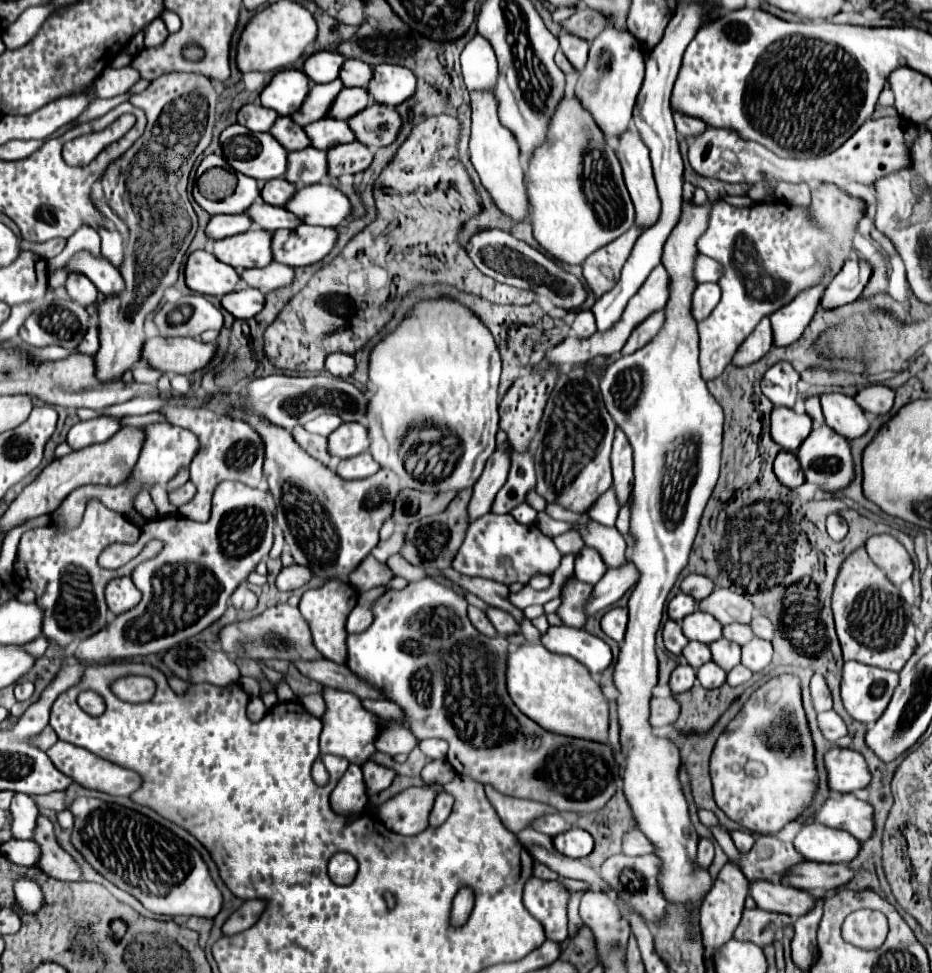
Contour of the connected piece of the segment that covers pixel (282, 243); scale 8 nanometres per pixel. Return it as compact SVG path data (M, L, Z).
M298 225L294 231L274 231L274 261L288 267L306 267L328 255L336 243L338 233L330 227Z

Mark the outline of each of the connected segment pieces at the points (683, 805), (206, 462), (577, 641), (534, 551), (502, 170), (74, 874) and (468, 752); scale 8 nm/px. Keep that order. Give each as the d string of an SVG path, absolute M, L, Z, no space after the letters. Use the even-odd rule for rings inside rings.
M684 201L682 203L682 219L678 219L678 227L674 227L674 231L670 233L670 239L666 239L666 247L662 251L662 265L666 267L666 271L670 271L670 303L666 303L666 323L662 325L662 331L658 331L658 335L654 339L650 339L650 343L646 343L642 349L638 349L636 353L628 355L628 357L620 357L616 359L608 369L606 373L602 375L602 381L600 381L600 389L602 389L602 397L604 397L604 403L606 403L606 409L608 413L612 415L612 419L616 421L616 425L626 433L632 449L634 449L634 505L632 505L632 523L630 523L630 533L636 537L636 545L632 547L632 561L634 565L638 567L640 571L640 581L636 583L632 595L630 595L630 601L628 601L628 611L630 611L630 619L628 619L628 629L626 629L626 639L624 643L620 645L620 655L618 655L618 661L614 665L614 685L618 689L618 699L616 699L616 705L618 705L618 725L620 725L620 743L622 747L630 747L630 751L626 753L626 767L624 767L624 773L622 773L622 779L624 779L624 795L626 795L626 801L630 803L630 809L632 809L632 815L634 815L634 823L636 827L650 839L650 843L654 843L654 855L660 859L660 869L658 869L658 885L660 885L660 891L666 895L666 901L670 903L676 903L676 905L690 905L692 909L704 901L704 897L708 895L710 887L712 887L712 877L708 873L708 869L704 867L698 867L698 863L694 863L696 859L696 847L698 847L698 833L690 821L690 813L688 813L688 801L684 797L684 791L682 791L682 785L680 785L680 779L678 779L678 769L680 769L680 749L666 737L658 737L654 735L654 727L650 725L648 717L650 717L650 699L652 699L652 689L654 685L658 683L658 659L656 659L656 649L654 649L654 637L656 637L656 631L660 627L660 619L662 619L662 611L664 611L664 603L666 603L666 597L676 581L676 577L680 575L680 571L686 567L688 563L688 553L690 553L690 547L692 547L692 541L696 537L696 531L698 531L698 521L702 517L702 511L706 507L706 501L716 485L716 479L718 479L718 469L720 469L720 451L722 451L722 423L724 423L724 413L722 413L722 407L718 405L718 401L710 395L710 391L706 389L706 381L700 379L700 367L698 367L698 327L696 327L696 321L692 319L690 315L690 295L694 293L694 287L698 283L694 283L694 259L698 255L698 247L696 247L696 241L702 237L702 233L706 231L708 227L708 217L710 217L710 207L714 203L712 201L706 201L702 205L694 205L692 201Z
M164 407L160 411L168 423L190 429L200 439L198 455L190 465L190 481L198 487L196 497L180 507L180 515L192 521L208 521L208 499L212 499L214 489L222 481L240 481L248 487L258 487L262 481L262 461L264 461L264 447L260 435L246 425L244 421L236 421L216 413L212 409L196 409L196 407Z
M566 625L550 627L542 635L542 645L552 653L574 657L586 665L590 673L602 673L612 661L610 647L584 629L572 629Z
M486 513L474 519L468 527L466 539L452 561L452 567L470 577L486 577L498 583L526 585L534 575L552 575L560 565L562 553L554 541L546 537L536 525L522 525L510 513Z
M474 91L472 99L472 137L470 137L470 159L480 175L484 189L490 193L496 207L514 221L524 221L530 215L530 203L526 199L526 183L520 165L520 151L514 135L498 121L498 103L492 91Z
M38 815L38 827L34 829L32 841L42 847L42 859L38 861L38 869L60 881L80 881L80 867L58 845L54 837L54 827L44 815Z
M426 577L422 581L408 583L408 587L402 591L386 591L374 605L374 623L360 635L348 635L346 619L354 607L356 589L344 581L326 581L322 587L308 589L298 605L300 613L310 623L316 649L336 663L346 663L348 643L346 665L358 677L374 683L380 691L388 695L388 699L392 699L406 711L408 721L404 723L404 727L410 729L416 739L446 739L450 743L448 763L454 767L454 771L462 771L480 783L490 783L502 795L548 803L558 811L592 813L604 807L608 799L616 793L616 785L620 781L620 767L608 745L550 733L532 719L528 719L514 705L506 691L506 655L510 643L506 637L482 637L480 631L468 619L468 603L464 601L464 597ZM454 677L462 677L462 697L458 697L458 705L452 705L456 697L450 693L450 679Z

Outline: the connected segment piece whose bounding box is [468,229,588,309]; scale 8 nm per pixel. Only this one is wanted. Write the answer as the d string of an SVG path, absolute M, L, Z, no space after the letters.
M482 229L482 231L474 233L470 239L468 255L484 275L488 275L500 283L518 287L518 289L530 289L534 293L546 295L552 299L554 305L558 305L562 309L580 307L588 295L588 291L584 289L584 283L580 279L576 279L572 273L562 271L552 259L548 259L540 251L532 249L524 241L512 237L510 233L506 233L502 229Z

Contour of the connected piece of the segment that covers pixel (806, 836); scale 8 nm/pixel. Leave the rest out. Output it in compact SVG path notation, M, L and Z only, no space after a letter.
M808 823L796 835L794 847L808 861L850 863L860 851L860 841L848 831L830 829L820 823Z

